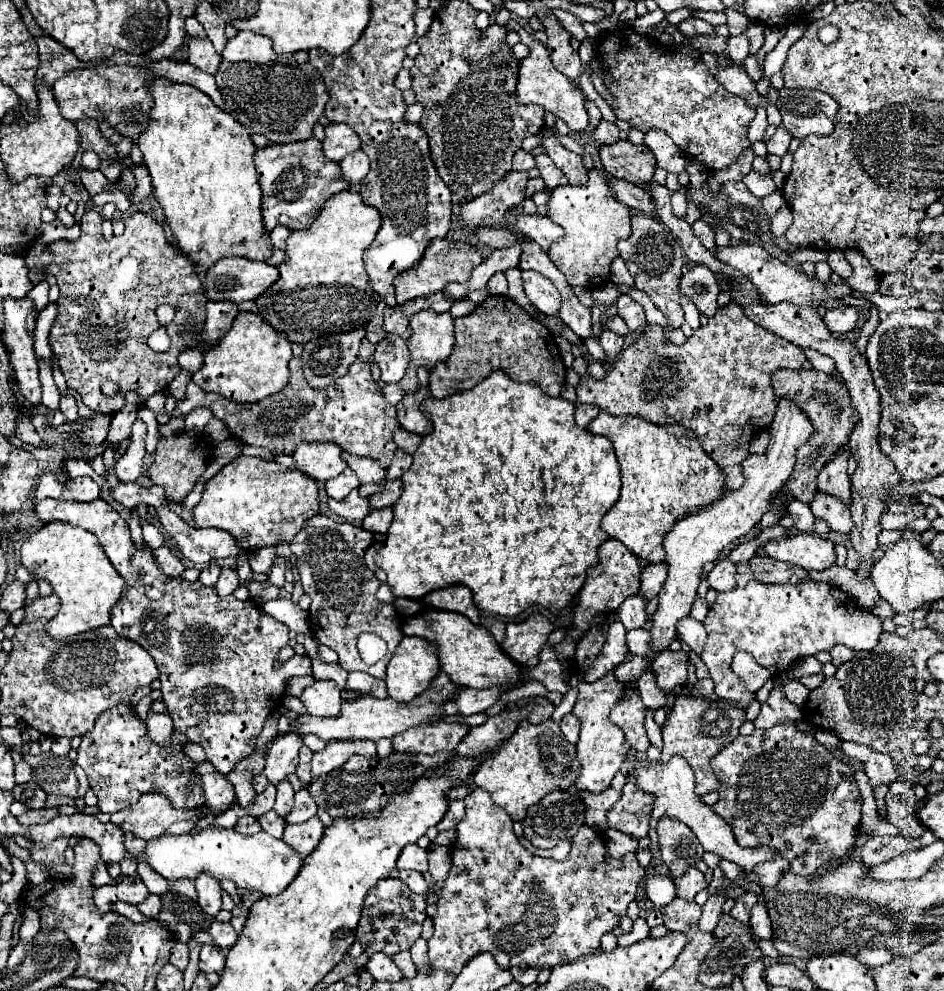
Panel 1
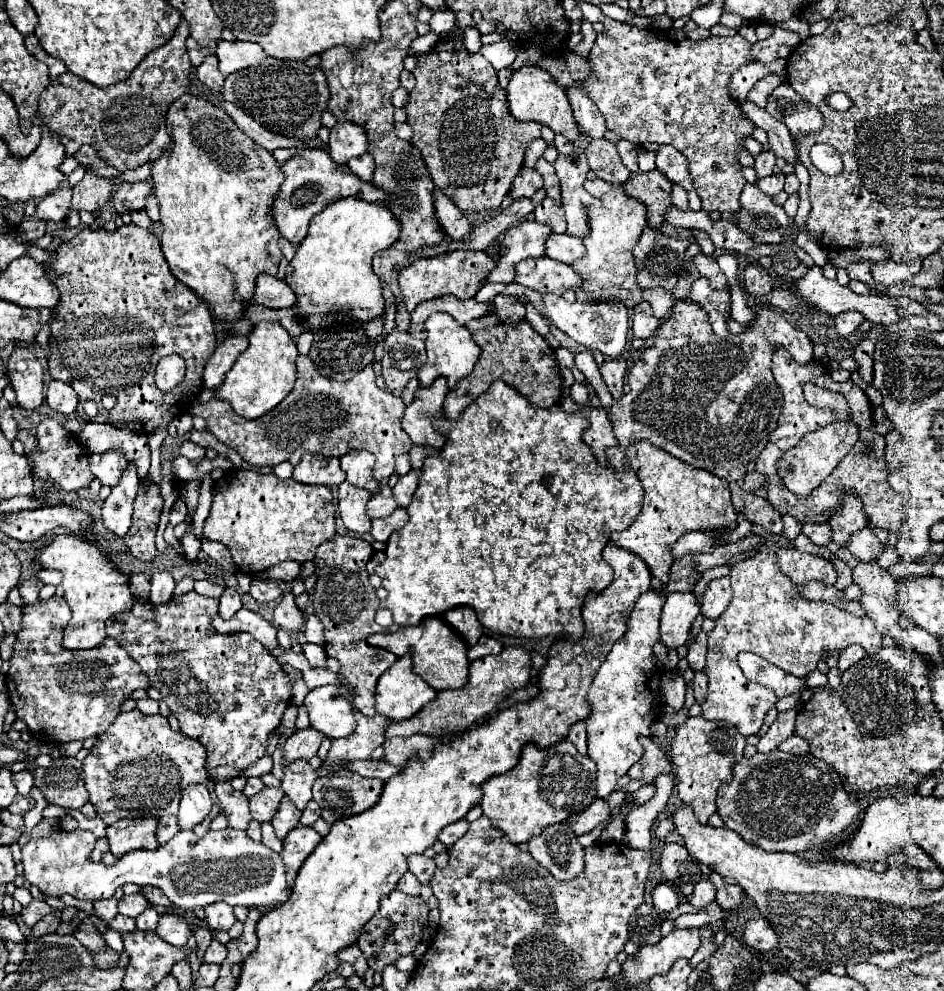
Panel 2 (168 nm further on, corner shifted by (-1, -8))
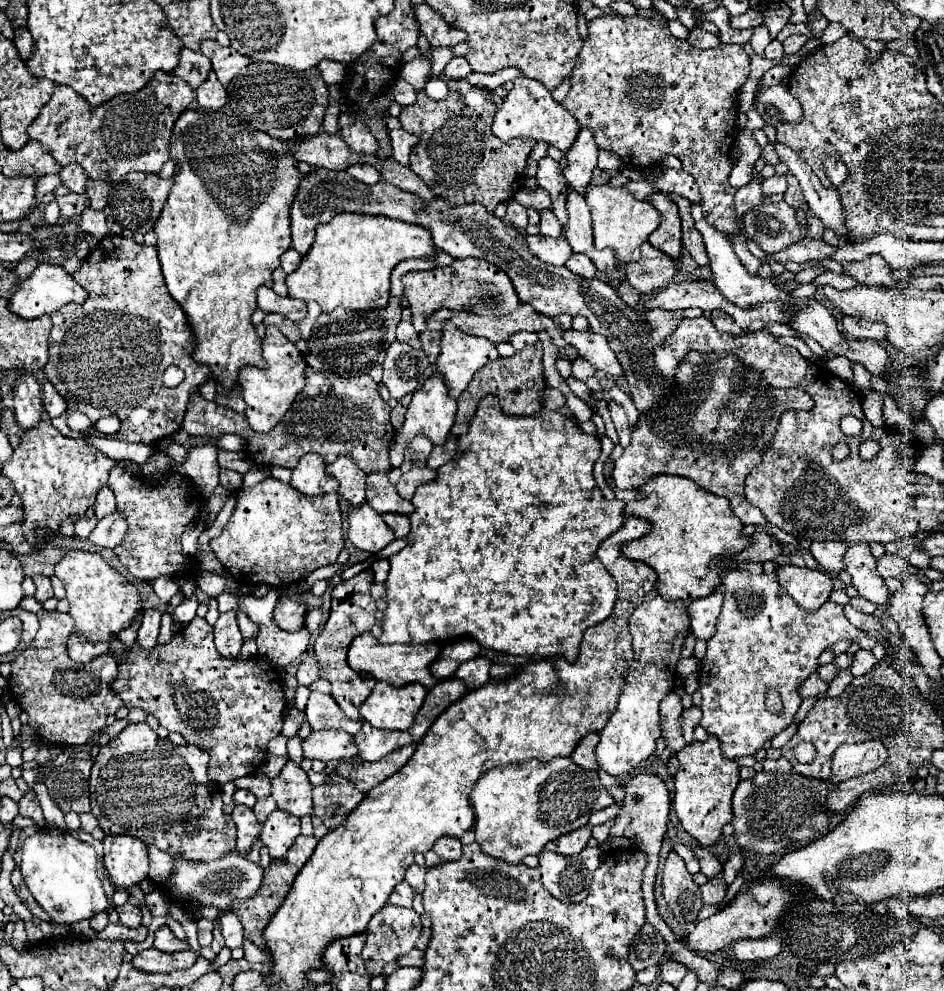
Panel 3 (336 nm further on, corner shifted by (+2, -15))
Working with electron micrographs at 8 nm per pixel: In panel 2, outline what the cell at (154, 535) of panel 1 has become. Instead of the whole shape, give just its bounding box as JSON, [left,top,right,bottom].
[102,465,140,537]

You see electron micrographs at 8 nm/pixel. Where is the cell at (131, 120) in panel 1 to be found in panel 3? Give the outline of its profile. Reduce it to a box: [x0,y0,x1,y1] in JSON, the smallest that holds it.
[27,70,195,182]

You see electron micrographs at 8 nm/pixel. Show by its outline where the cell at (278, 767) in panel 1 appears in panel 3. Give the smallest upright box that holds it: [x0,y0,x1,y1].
[303,730,357,760]

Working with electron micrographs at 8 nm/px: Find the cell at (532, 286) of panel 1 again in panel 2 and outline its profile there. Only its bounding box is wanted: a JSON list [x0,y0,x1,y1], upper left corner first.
[544,293,628,359]

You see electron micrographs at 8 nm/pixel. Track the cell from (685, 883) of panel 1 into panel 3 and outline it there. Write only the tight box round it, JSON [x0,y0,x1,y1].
[701,876,727,904]

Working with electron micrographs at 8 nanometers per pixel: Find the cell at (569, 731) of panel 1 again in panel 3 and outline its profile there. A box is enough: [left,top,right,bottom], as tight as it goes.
[571,732,599,770]

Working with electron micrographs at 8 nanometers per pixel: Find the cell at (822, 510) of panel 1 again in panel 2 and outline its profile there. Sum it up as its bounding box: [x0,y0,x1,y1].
[848,527,884,561]

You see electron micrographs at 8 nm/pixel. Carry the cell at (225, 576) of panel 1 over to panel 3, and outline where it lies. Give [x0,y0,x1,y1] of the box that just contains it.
[215,610,243,658]

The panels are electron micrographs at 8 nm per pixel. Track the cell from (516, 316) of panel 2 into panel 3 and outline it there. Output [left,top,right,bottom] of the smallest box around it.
[509,332,539,348]

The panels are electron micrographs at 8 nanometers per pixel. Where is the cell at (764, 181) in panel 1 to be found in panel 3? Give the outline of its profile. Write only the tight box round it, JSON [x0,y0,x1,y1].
[761,174,787,196]

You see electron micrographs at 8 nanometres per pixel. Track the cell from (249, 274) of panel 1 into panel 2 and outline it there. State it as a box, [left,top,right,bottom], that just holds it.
[252,273,296,309]

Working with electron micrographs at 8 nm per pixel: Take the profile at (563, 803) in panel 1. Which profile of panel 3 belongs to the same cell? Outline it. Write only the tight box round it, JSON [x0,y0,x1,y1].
[539,848,601,902]

